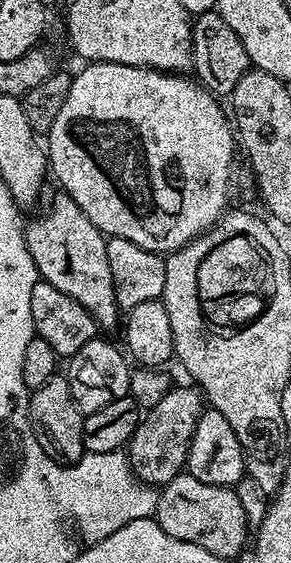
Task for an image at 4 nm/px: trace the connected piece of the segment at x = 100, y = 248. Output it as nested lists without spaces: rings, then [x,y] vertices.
[[[55,191],[50,202],[31,221],[29,218],[25,231],[28,251],[36,263],[39,278],[52,283],[52,287],[57,287],[59,291],[64,291],[64,295],[72,295],[72,299],[76,299],[76,303],[80,303],[80,307],[84,307],[84,311],[92,315],[99,330],[114,329],[117,325],[119,328],[120,310],[112,283],[112,267],[108,267],[107,238],[98,230],[96,223],[92,223],[92,219],[88,219],[88,215],[84,215],[80,207],[76,207],[71,197],[67,193]]]

